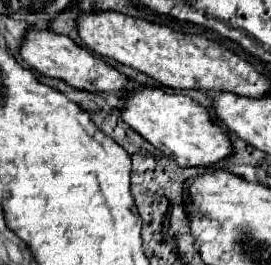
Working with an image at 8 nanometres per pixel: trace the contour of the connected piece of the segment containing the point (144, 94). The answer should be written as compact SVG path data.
M151 87L131 91L125 97L125 109L121 109L121 117L155 149L177 161L181 167L209 167L233 155L233 145L225 131L211 121L211 115L203 105L187 95L169 95Z

